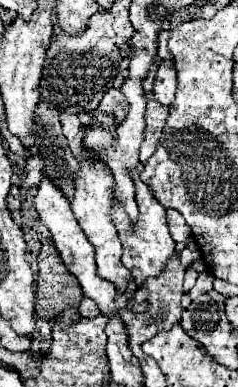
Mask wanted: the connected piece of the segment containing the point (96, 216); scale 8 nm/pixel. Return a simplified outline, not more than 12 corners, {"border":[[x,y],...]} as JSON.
{"border":[[104,163],[74,179],[74,217],[96,247],[98,275],[130,301],[138,285],[112,223],[114,177]]}

